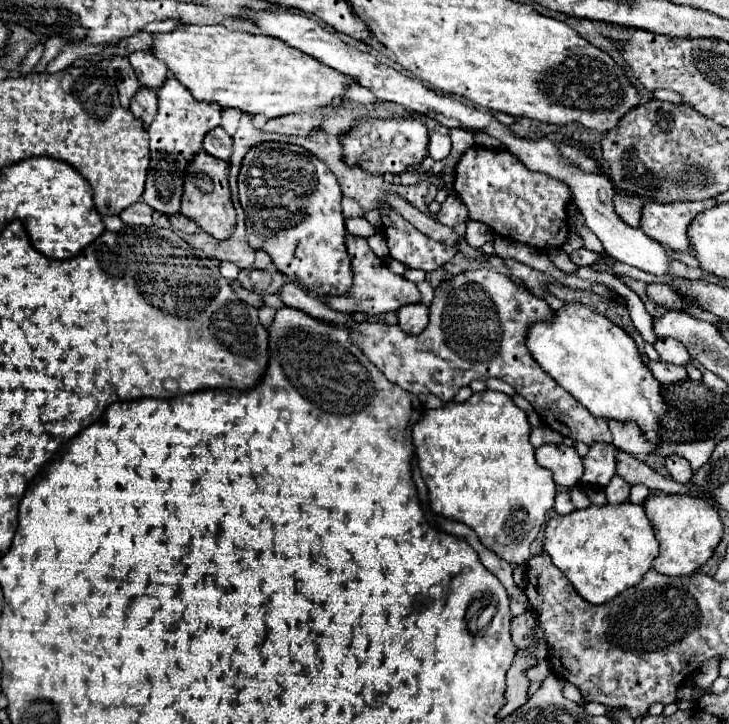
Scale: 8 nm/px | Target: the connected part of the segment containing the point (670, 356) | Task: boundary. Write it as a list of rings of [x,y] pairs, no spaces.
[[[659,338],[655,344],[655,350],[659,352],[663,362],[671,362],[671,364],[687,364],[689,362],[689,352],[687,348],[673,338]]]

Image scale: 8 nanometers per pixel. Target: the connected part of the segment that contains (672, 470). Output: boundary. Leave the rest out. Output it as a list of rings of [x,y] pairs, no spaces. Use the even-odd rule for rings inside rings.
[[[677,454],[667,456],[665,458],[665,466],[667,466],[671,478],[677,480],[677,482],[681,482],[681,484],[685,484],[685,482],[689,482],[693,478],[693,470],[691,470],[689,462],[685,458],[677,456]]]

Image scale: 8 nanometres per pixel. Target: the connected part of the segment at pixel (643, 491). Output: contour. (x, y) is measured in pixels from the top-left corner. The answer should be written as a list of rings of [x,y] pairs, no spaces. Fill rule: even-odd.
[[[643,484],[631,486],[631,496],[629,496],[629,500],[631,500],[633,504],[643,504],[647,496],[649,496],[649,488],[645,488]]]

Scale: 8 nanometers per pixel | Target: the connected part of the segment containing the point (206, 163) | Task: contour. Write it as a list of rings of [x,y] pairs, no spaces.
[[[197,152],[197,156],[189,162],[189,172],[185,172],[185,188],[181,198],[181,212],[217,240],[229,238],[235,228],[235,208],[231,202],[227,174],[229,164],[225,160],[207,156],[207,152]]]

